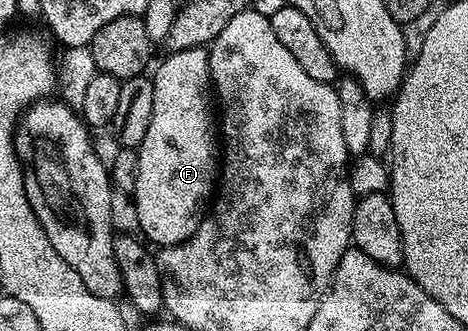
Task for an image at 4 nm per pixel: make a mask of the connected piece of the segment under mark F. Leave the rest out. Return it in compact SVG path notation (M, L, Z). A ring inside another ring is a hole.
M200 46L184 49L183 51L172 51L165 57L167 59L155 69L154 75L152 74L152 82L154 84L152 89L152 119L148 121L148 131L144 133L144 141L136 148L136 170L134 173L134 190L132 192L136 217L139 218L138 230L142 235L146 234L155 243L155 248L158 249L183 243L196 231L204 214L204 204L211 198L212 192L216 187L216 180L220 175L220 139L216 134L215 116L214 119L210 116L210 107L212 111L212 84L210 82L210 57L207 48Z

